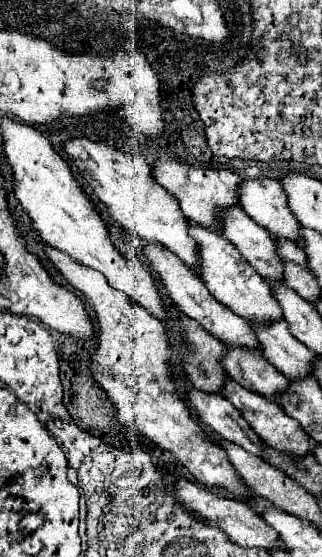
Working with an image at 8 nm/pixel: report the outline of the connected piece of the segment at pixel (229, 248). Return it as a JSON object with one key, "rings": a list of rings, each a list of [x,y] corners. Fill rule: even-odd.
{"rings":[[[188,221],[188,235],[196,241],[200,253],[200,263],[196,273],[220,303],[224,303],[244,319],[258,319],[258,321],[282,319],[282,309],[274,301],[272,289],[268,289],[268,283],[256,273],[256,269],[252,269],[252,265],[236,251],[232,243],[220,237],[220,233],[192,221]]]}

